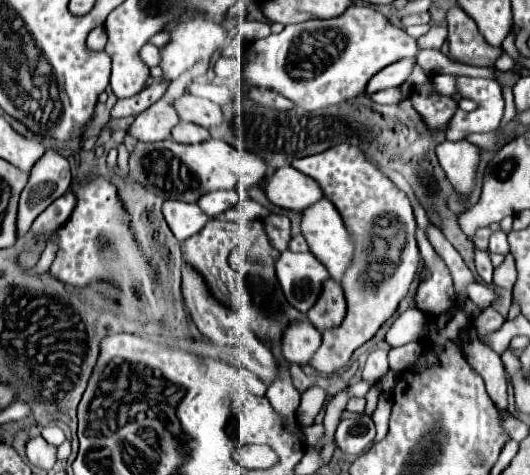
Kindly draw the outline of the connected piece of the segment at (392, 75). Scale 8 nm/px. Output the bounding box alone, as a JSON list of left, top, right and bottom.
[365,59,415,95]

